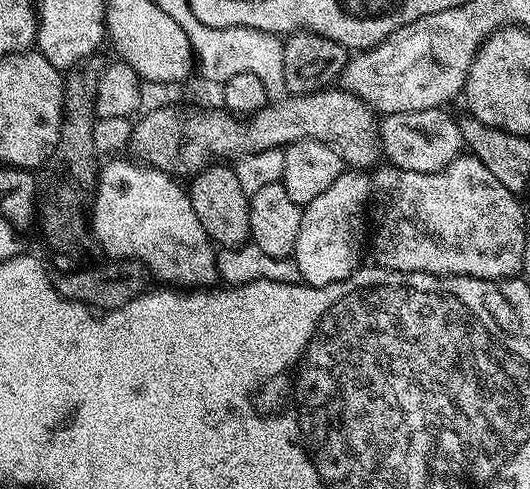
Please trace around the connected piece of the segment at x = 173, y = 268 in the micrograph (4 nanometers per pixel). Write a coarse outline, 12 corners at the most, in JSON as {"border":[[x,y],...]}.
{"border":[[136,160],[100,166],[91,232],[186,291],[218,284],[186,186]]}

